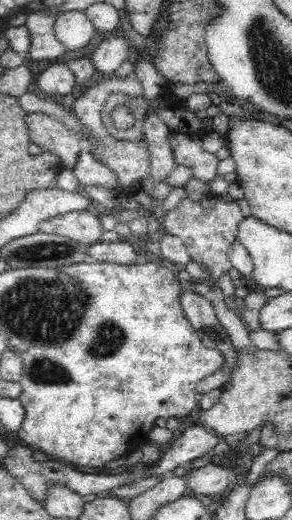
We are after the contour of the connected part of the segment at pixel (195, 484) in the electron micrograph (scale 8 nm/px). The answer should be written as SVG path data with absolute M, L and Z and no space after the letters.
M211 462L204 467L191 470L186 482L194 494L221 498L229 486L230 473L225 466Z

